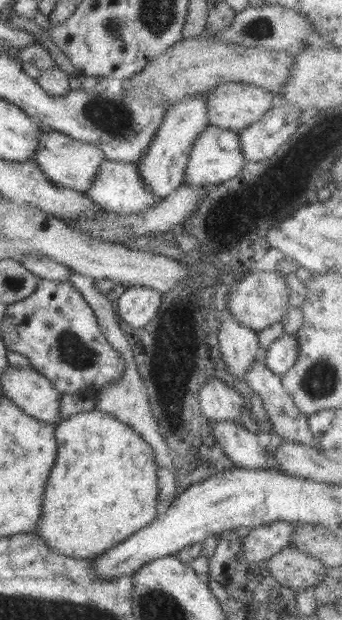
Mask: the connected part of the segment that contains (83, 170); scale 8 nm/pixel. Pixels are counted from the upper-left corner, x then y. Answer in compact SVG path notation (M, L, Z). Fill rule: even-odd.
M46 128L39 136L39 143L35 153L31 156L34 161L47 175L48 179L56 185L74 189L88 190L94 184L94 178L98 172L98 166L105 159L105 154L99 146L91 142L82 142L73 139L64 133Z

